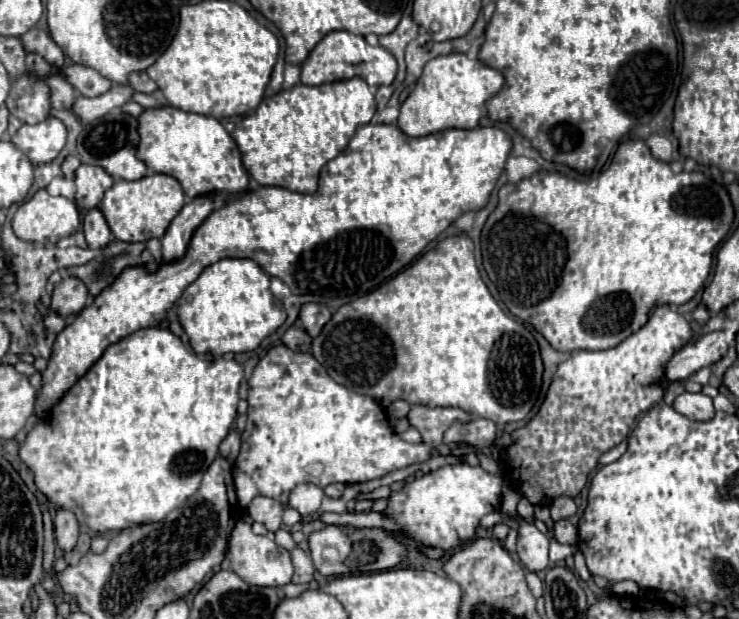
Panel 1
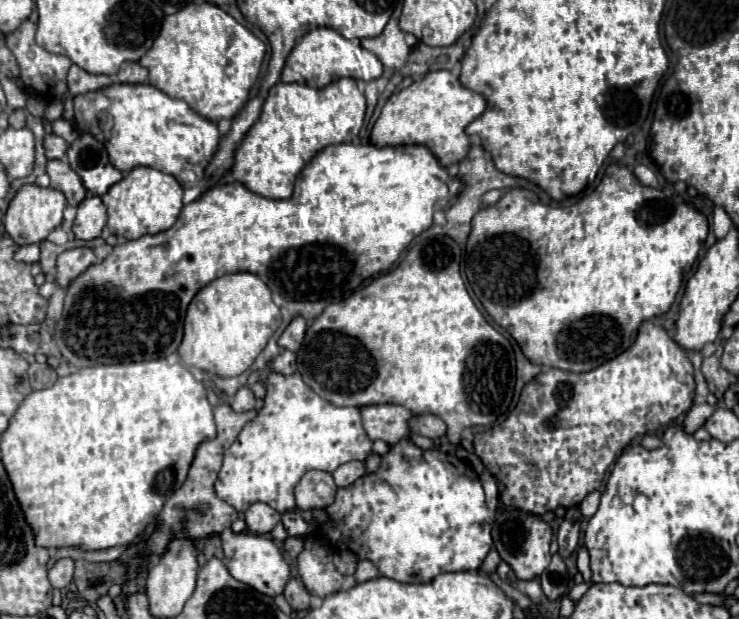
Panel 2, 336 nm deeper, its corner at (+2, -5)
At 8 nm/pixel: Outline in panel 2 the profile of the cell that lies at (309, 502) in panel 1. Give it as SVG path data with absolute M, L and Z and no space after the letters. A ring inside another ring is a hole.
M308 470L296 486L296 506L300 510L326 508L332 504L336 494L336 484L330 472Z

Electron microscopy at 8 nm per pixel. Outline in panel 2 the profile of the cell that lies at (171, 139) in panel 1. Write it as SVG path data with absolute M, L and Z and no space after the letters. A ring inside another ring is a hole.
M110 84L102 90L74 96L74 124L78 132L102 140L110 164L120 172L148 166L172 174L178 180L186 172L200 180L220 142L220 132L214 122L192 112L184 100L170 98L150 84Z

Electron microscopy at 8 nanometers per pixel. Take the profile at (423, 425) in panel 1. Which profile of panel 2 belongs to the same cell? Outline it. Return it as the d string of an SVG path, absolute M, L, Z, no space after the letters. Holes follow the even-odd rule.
M380 404L360 408L362 424L370 440L384 440L386 444L396 444L398 440L410 436L408 420L414 416L402 406Z

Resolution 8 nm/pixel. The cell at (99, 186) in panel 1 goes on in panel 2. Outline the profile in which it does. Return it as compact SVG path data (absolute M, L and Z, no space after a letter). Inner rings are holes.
M48 160L46 172L50 176L50 186L62 190L70 206L78 206L84 200L86 188L66 160Z

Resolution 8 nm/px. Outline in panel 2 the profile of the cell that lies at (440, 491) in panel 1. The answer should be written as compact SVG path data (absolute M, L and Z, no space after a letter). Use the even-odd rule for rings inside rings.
M402 438L400 442L392 444L382 456L376 472L364 474L346 488L338 488L334 502L326 508L326 514L328 518L320 534L326 538L330 548L334 546L334 550L340 550L342 540L358 560L370 560L376 564L380 576L404 584L424 584L444 572L476 570L492 548L490 530L494 512L484 502L484 490L478 474L460 458L440 450L422 450L412 444L410 438Z

